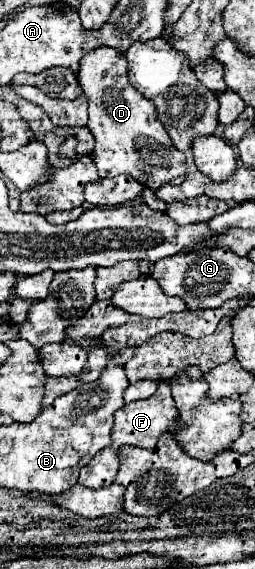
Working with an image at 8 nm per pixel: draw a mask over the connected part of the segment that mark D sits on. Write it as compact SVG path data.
M96 48L86 52L78 70L80 86L88 96L88 130L94 134L94 164L100 178L130 174L150 190L158 190L186 172L186 156L172 146L164 124L156 120L156 106L128 82L126 58L114 48Z

